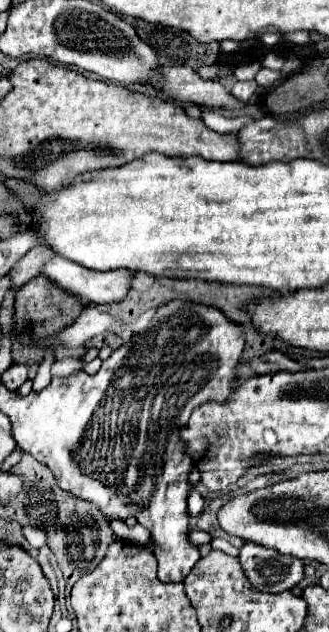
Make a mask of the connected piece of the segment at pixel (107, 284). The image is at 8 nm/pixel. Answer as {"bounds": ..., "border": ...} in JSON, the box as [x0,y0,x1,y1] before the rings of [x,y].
{"bounds":[43,257,135,303],"border":[[[55,257],[43,269],[43,275],[55,279],[67,291],[79,291],[87,303],[119,303],[127,297],[135,271],[115,269],[115,271],[93,271],[65,257]]]}

